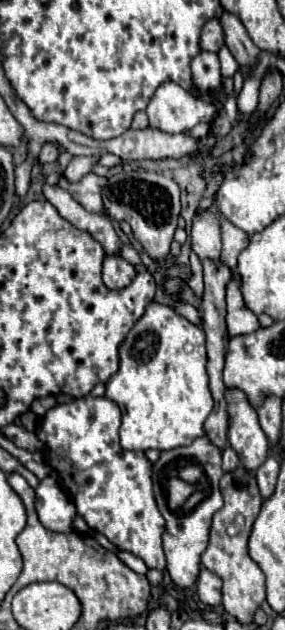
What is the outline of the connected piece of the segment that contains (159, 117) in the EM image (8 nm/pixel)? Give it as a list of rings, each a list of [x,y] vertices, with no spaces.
[[[176,82],[160,84],[146,106],[150,126],[160,128],[168,134],[184,132],[198,122],[208,122],[216,110],[218,106],[212,98],[202,100]]]

